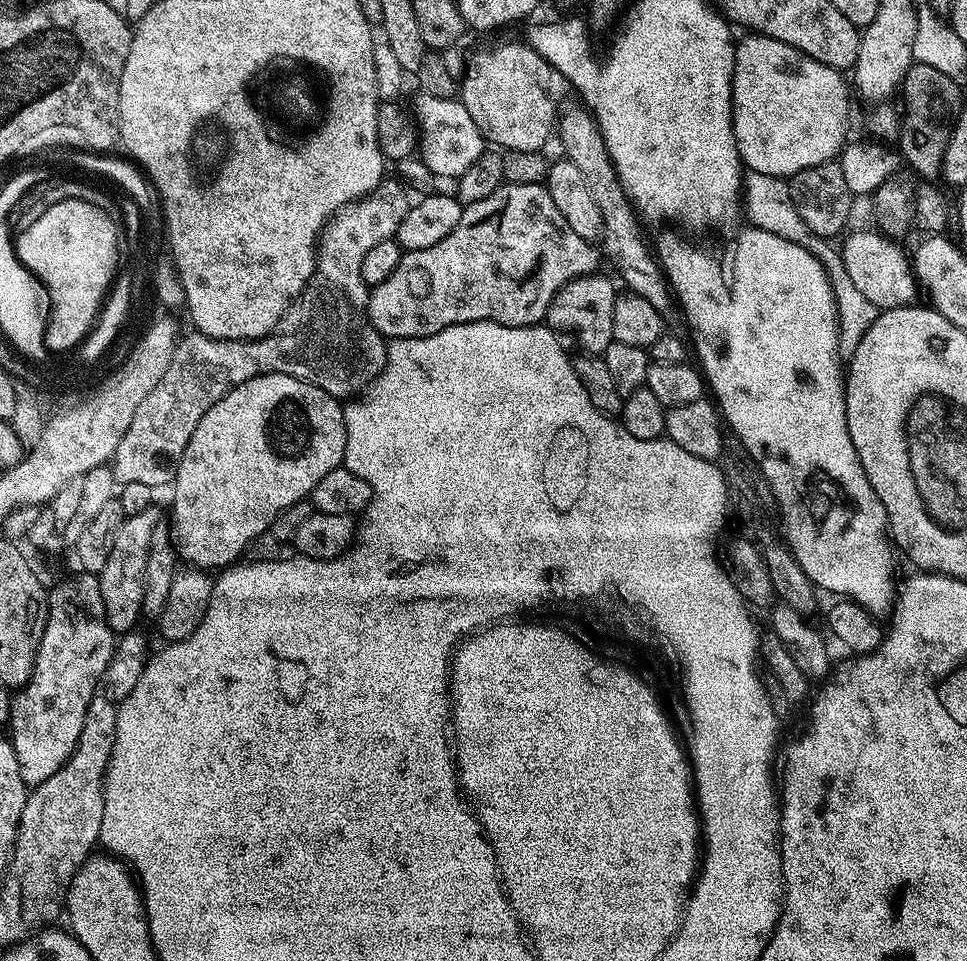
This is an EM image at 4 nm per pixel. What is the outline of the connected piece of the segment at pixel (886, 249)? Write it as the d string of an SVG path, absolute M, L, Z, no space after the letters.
M869 229L849 231L843 237L843 244L840 245L839 254L843 265L850 278L854 281L854 286L879 311L888 311L894 308L909 307L918 296L918 285L915 275L911 269L911 263L907 255L896 248L897 244L893 239L884 237L879 232Z

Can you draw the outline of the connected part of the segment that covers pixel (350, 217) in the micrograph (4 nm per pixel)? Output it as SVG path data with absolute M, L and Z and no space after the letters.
M385 178L381 180L369 196L357 201L348 209L341 211L335 217L332 223L329 223L326 231L323 233L322 241L318 246L318 257L316 260L316 275L312 277L308 287L300 293L298 299L293 303L292 307L288 309L286 316L292 325L288 329L277 330L270 333L269 336L264 336L261 340L214 340L209 336L202 336L199 334L191 334L179 341L176 346L176 353L172 355L170 366L166 366L166 374L162 374L162 382L158 382L158 386L154 386L154 390L150 390L150 394L146 394L146 398L142 398L142 406L138 406L138 411L134 414L133 420L130 421L130 430L126 430L126 434L122 438L122 442L118 442L118 450L116 455L110 461L112 473L116 475L117 481L120 484L129 484L130 482L142 482L145 486L150 486L154 490L160 490L163 484L171 485L176 479L176 468L180 465L182 454L186 450L186 442L190 442L190 434L194 434L194 426L198 426L198 422L202 422L202 414L206 414L206 410L210 410L210 406L214 406L214 402L218 402L230 390L234 390L242 382L246 382L255 376L265 376L266 374L286 374L293 376L299 380L310 382L314 386L318 386L322 390L326 390L326 394L337 398L345 398L344 396L352 396L348 398L356 398L356 396L365 391L373 382L378 379L384 372L384 367L388 364L388 346L386 338L381 334L375 326L372 325L372 320L368 317L368 293L370 291L369 285L364 283L362 278L362 262L366 258L366 254L374 245L383 240L393 239L398 230L398 226L402 226L402 218L406 218L410 207L410 199L408 200L409 189L405 187L399 179Z

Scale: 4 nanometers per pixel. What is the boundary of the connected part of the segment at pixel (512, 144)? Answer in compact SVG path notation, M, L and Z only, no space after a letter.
M504 40L501 44L488 44L485 48L476 48L463 65L462 79L458 84L458 99L470 110L470 118L478 126L489 145L507 151L536 151L544 148L548 139L553 139L558 119L558 104L552 101L548 87L552 84L554 69L547 60L539 56L530 43L520 40Z

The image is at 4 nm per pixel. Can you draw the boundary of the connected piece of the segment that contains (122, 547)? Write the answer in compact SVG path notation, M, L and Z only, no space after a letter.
M153 506L142 510L142 514L125 516L122 530L114 537L114 550L106 566L98 574L102 586L102 602L106 606L106 618L112 631L117 634L133 631L142 620L141 608L143 583L146 580L148 551L151 548L151 532L162 523L159 507Z

